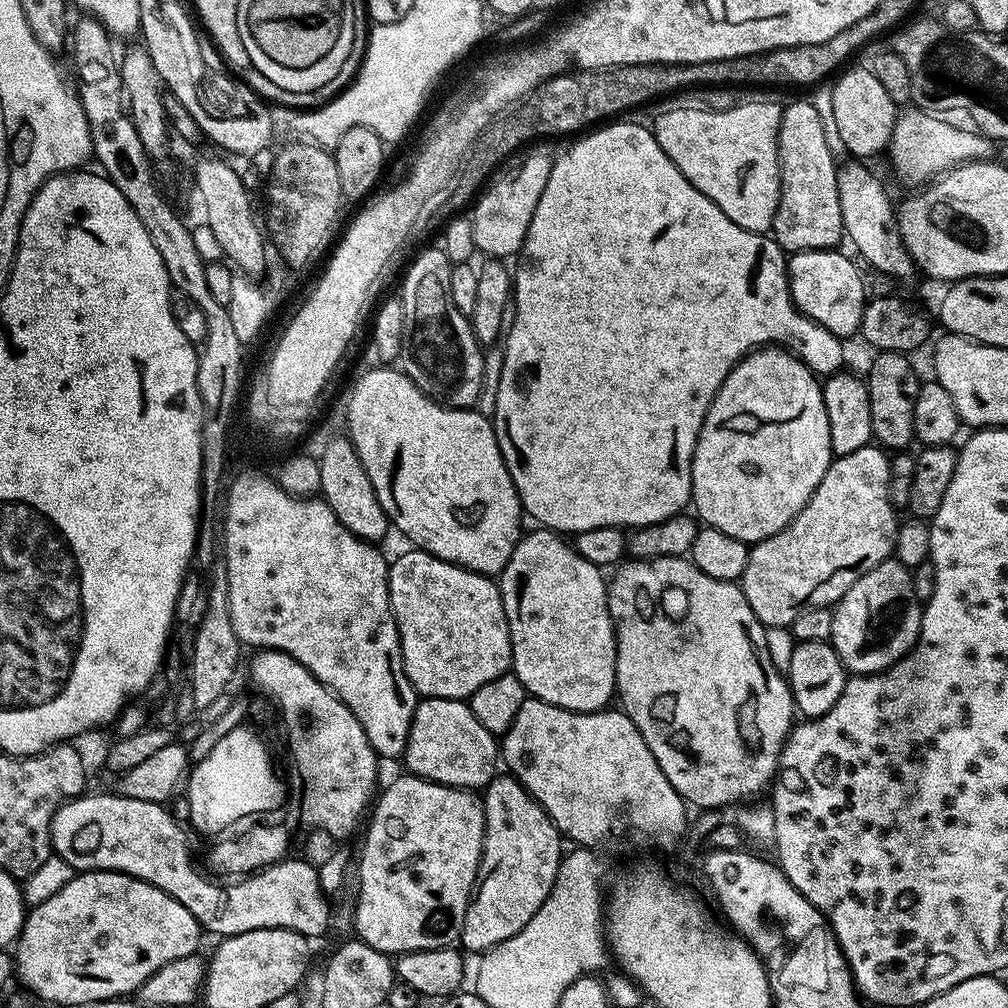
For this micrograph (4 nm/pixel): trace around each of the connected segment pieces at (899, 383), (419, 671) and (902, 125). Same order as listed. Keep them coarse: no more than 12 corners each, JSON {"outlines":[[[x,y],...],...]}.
{"outlines":[[[880,352],[866,375],[873,437],[913,443],[922,383],[903,352]],[[428,552],[388,569],[404,673],[467,701],[505,675],[500,585]],[[923,109],[897,117],[888,155],[920,186],[991,159],[995,141]]]}

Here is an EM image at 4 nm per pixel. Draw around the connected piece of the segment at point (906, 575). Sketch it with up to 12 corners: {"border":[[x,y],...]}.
{"border":[[889,558],[834,611],[849,673],[900,661],[920,636],[912,572]]}

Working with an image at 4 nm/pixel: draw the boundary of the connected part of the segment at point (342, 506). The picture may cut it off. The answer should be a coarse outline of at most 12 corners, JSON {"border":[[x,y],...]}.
{"border":[[347,435],[318,457],[319,495],[359,540],[380,542],[388,515]]}

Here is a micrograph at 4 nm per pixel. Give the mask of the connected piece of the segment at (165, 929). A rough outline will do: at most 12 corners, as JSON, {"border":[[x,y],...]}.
{"border":[[81,872],[25,915],[37,1001],[131,997],[197,955],[199,922],[121,872]]}

